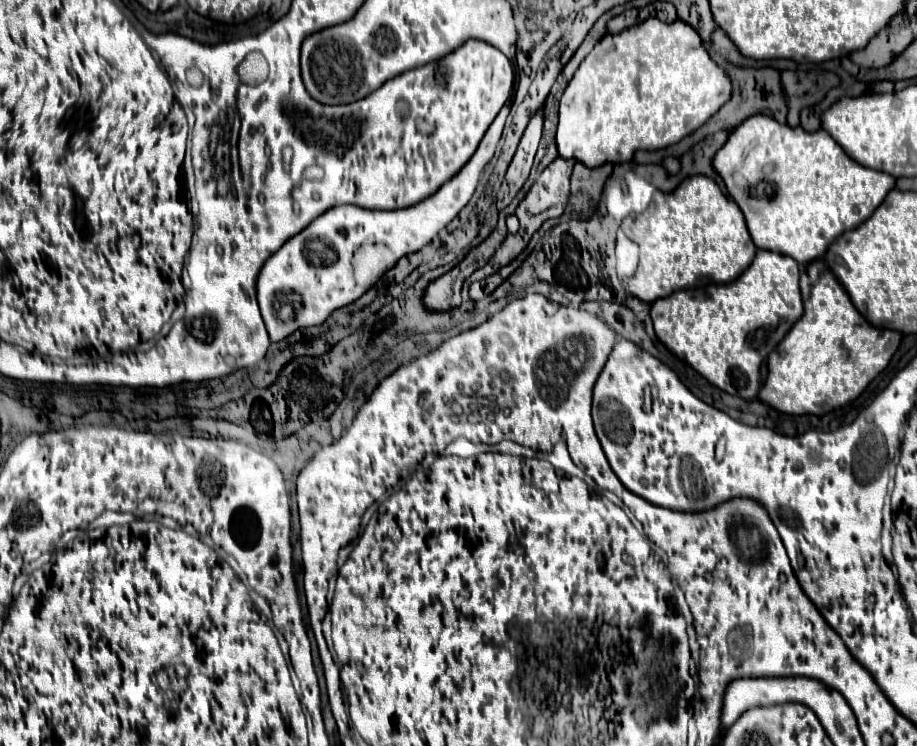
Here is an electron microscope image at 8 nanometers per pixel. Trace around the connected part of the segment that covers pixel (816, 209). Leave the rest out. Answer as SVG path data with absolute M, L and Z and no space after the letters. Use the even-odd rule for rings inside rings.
M753 115L745 119L737 129L733 129L727 143L717 151L713 167L725 181L733 201L743 211L757 249L789 255L797 263L811 263L815 259L821 259L827 247L841 233L855 229L869 215L873 215L875 207L879 207L885 195L895 187L895 177L855 163L839 147L839 143L827 135L827 131L819 129L815 133L807 133L801 127L793 129L789 125L781 125L767 115Z

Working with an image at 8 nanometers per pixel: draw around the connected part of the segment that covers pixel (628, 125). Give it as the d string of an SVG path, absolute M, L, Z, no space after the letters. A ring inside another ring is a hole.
M651 17L617 35L603 37L603 41L597 43L579 65L559 105L559 155L563 159L575 159L585 167L625 163L633 159L637 149L655 151L671 143L679 143L683 137L705 125L729 99L731 81L725 71L709 57L699 33L681 19L669 25Z

